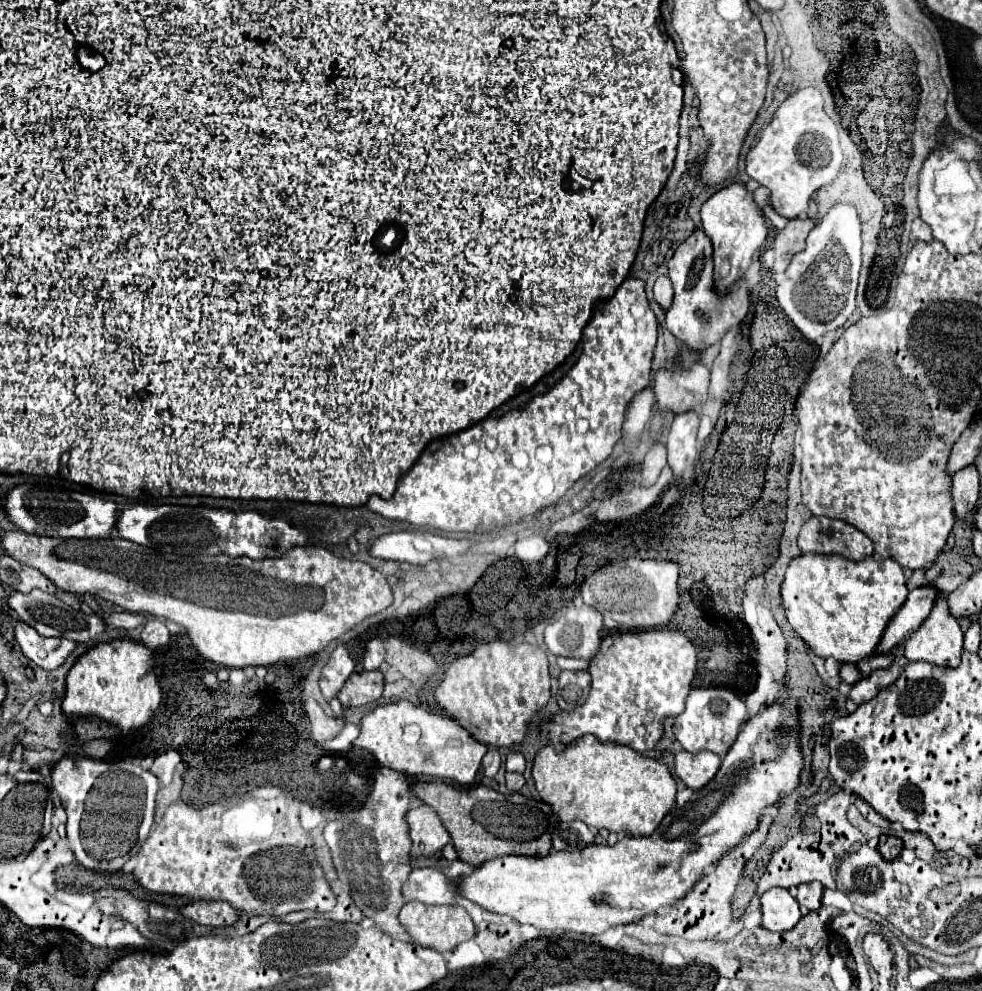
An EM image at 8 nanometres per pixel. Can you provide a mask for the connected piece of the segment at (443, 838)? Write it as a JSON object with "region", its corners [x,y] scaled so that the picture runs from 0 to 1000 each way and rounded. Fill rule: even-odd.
{"region":[[[428,812],[413,820],[413,828],[418,835],[420,847],[420,865],[434,865],[450,859],[454,851],[458,851],[458,841],[448,830],[444,818],[436,812]]]}

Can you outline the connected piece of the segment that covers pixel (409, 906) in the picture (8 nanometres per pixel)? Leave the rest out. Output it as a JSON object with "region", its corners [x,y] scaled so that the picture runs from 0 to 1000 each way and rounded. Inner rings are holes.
{"region":[[[415,909],[407,917],[407,931],[413,935],[418,946],[432,956],[438,956],[446,962],[460,960],[466,952],[477,950],[485,943],[485,935],[473,915],[460,915],[460,913],[432,913],[428,909]]]}

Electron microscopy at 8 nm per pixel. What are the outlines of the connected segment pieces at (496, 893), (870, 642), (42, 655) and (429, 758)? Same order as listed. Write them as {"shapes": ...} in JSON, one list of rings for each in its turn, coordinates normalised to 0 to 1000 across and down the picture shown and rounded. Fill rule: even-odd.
{"shapes":[[[[800,705],[798,709],[788,709],[778,713],[776,719],[768,721],[758,736],[754,738],[749,750],[741,758],[735,768],[729,784],[715,796],[707,798],[703,808],[695,814],[684,816],[670,837],[660,845],[635,845],[627,853],[603,853],[595,859],[574,861],[564,859],[552,867],[538,865],[505,865],[493,869],[479,883],[468,883],[464,889],[466,901],[485,911],[487,915],[517,923],[527,931],[538,931],[556,939],[572,939],[572,941],[599,941],[607,943],[625,933],[637,933],[654,927],[660,921],[668,921],[672,915],[684,913],[695,907],[701,897],[713,887],[719,875],[729,871],[733,863],[749,855],[758,843],[772,835],[774,818],[782,812],[790,812],[792,806],[807,800],[815,788],[817,776],[817,760],[813,752],[811,726],[813,709],[811,705]]],[[[819,558],[807,564],[800,584],[796,588],[796,604],[800,613],[800,623],[811,637],[811,641],[833,661],[833,663],[849,663],[853,669],[872,669],[880,663],[886,663],[904,631],[904,627],[912,621],[919,608],[925,602],[923,586],[919,572],[910,564],[892,566],[888,562],[866,566],[853,560],[833,560]]],[[[12,627],[12,631],[16,635],[16,647],[20,649],[24,661],[47,677],[59,675],[77,653],[77,649],[69,645],[43,643],[41,639],[33,637],[33,633],[24,633],[24,629]]],[[[413,705],[387,711],[371,721],[367,728],[367,742],[360,746],[358,754],[367,754],[383,762],[387,774],[397,774],[415,782],[440,782],[458,786],[468,792],[483,790],[489,768],[497,756],[462,726],[432,717]]]]}

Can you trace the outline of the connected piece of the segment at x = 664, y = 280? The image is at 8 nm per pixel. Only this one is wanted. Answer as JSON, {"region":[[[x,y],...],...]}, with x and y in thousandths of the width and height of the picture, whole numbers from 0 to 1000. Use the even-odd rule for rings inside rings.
{"region":[[[672,277],[666,286],[666,302],[672,308],[672,312],[678,316],[684,308],[684,286],[678,277]]]}

